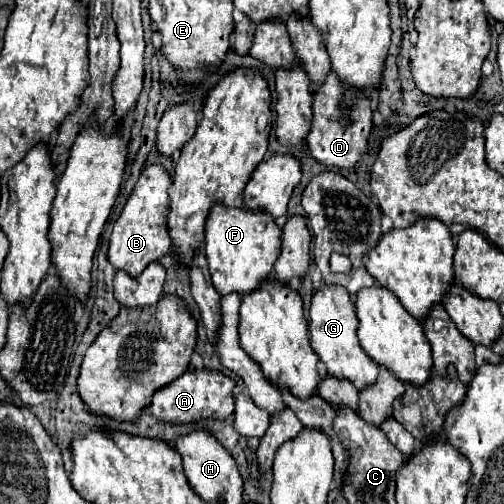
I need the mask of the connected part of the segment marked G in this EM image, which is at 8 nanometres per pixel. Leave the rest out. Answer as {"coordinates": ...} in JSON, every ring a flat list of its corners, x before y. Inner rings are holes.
{"coordinates":[[322,286,312,296,310,306,310,346,314,354,324,362,330,376,352,382,358,390,372,386,378,378,378,366,364,354,358,338,358,318,350,294,342,286]]}

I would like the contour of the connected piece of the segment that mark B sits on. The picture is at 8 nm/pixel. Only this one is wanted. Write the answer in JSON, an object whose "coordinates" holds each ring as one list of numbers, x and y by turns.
{"coordinates":[[148,166,142,170,142,176,138,180,138,184,134,186,130,198,126,200,122,214,118,216,118,220,114,222,112,234,110,234,110,248,108,248,108,260,116,270,124,270,130,276,140,276,142,270,150,264,156,262,160,256,170,252,170,238,168,238,168,226,166,226,166,216,168,216,168,204,170,204,170,196,168,196,168,188,172,184,172,178,168,176,164,166]]}

